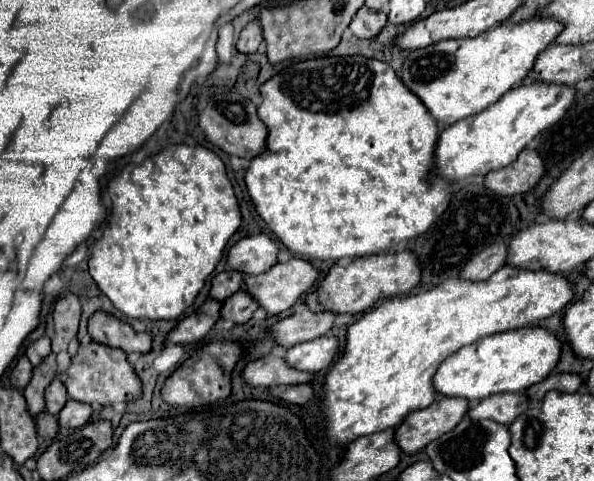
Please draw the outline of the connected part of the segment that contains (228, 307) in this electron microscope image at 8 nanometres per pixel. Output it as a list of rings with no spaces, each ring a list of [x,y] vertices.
[[[241,289],[241,291],[237,291],[235,295],[231,295],[227,301],[223,301],[219,315],[221,315],[221,319],[225,319],[225,321],[233,321],[235,325],[237,325],[237,323],[247,323],[257,307],[259,307],[259,305],[251,299],[251,295],[247,295],[247,293]]]

